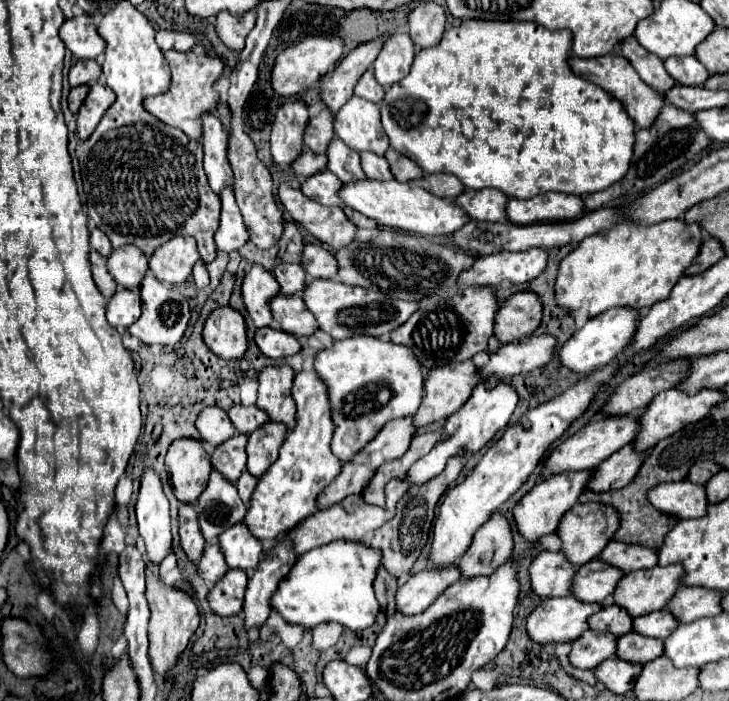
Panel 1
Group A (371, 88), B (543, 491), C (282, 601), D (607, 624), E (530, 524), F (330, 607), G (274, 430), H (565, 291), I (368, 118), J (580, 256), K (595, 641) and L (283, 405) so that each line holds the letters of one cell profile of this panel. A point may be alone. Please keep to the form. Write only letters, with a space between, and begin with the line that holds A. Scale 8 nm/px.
A
B E
C F
D
G
H J
I
K
L

